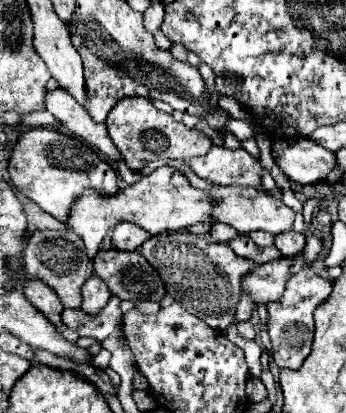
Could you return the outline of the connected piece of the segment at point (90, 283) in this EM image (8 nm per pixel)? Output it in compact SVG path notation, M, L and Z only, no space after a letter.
M95 273L85 281L85 285L81 287L81 293L83 293L81 309L87 313L97 313L99 309L105 307L105 303L111 297L105 281L101 281L101 277L97 277Z

